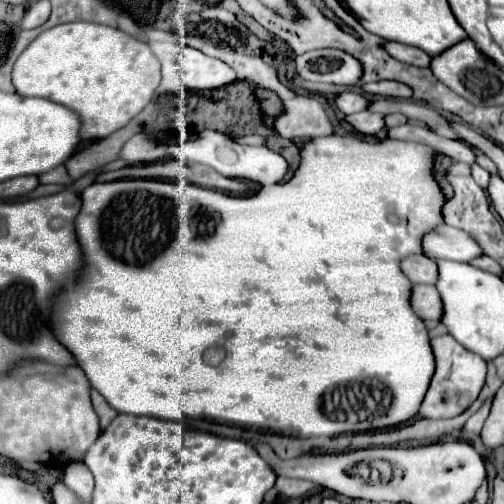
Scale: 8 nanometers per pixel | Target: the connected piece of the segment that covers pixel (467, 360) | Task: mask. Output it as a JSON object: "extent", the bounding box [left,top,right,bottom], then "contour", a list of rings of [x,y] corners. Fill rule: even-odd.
{"extent":[421,334,487,420],"contour":[[[449,334],[431,338],[431,348],[435,354],[437,370],[435,370],[435,376],[427,390],[427,396],[421,404],[421,416],[431,418],[431,420],[455,418],[455,416],[463,414],[463,410],[467,410],[479,396],[481,386],[487,376],[487,362],[481,356],[469,352],[459,342],[455,342],[455,338],[451,338]]]}

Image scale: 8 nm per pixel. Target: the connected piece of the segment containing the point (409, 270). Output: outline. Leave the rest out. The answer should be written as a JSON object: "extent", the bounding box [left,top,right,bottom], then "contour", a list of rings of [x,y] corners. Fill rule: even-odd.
{"extent":[401,256,439,284],"contour":[[[409,256],[401,262],[401,270],[405,272],[405,276],[415,284],[415,282],[423,282],[423,284],[433,284],[439,278],[439,268],[437,264],[427,258],[427,256]]]}

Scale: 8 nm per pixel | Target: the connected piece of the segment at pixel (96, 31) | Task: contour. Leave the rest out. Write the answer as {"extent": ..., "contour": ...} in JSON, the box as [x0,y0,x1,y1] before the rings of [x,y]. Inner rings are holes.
{"extent":[13,22,161,140],"contour":[[[71,22],[59,24],[41,32],[17,58],[13,66],[13,86],[21,96],[47,98],[51,102],[63,104],[81,116],[81,138],[101,140],[123,128],[131,118],[135,118],[153,98],[161,82],[161,66],[157,56],[151,52],[149,44],[135,40],[119,28],[93,24],[93,22]]]}

